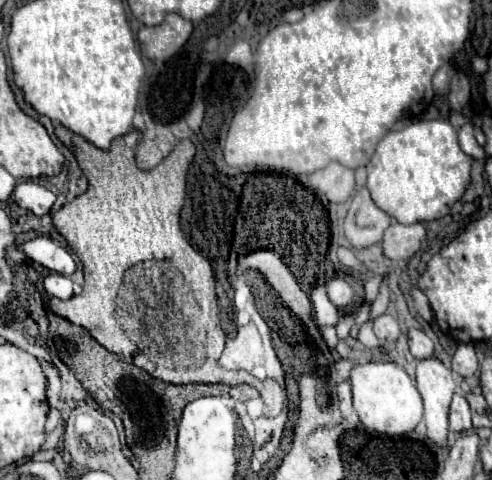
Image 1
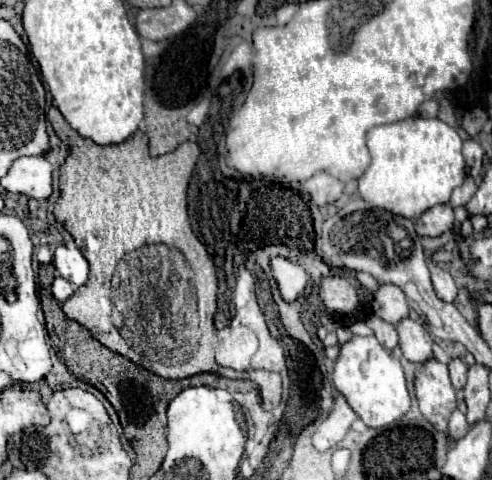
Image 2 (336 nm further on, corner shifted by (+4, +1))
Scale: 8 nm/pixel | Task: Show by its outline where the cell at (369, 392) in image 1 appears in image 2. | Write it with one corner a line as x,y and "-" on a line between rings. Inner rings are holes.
354,336
342,344
332,382
368,428
384,428
394,420
400,420
410,410
410,394
406,388
404,370
374,336

